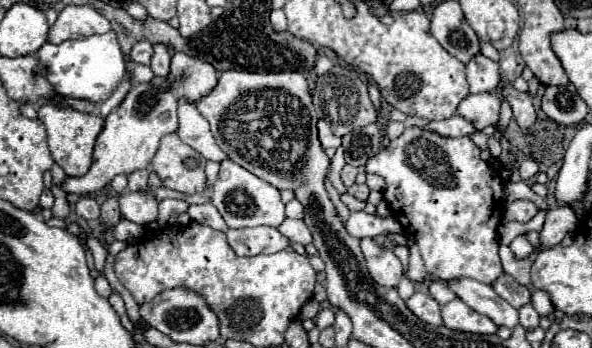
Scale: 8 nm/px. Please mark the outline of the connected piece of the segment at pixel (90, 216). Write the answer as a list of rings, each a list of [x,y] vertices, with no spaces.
[[[83,196],[77,206],[75,206],[75,212],[85,218],[85,220],[95,220],[99,218],[99,204],[91,198],[91,196]]]

